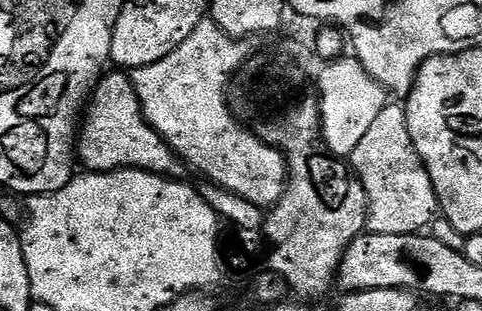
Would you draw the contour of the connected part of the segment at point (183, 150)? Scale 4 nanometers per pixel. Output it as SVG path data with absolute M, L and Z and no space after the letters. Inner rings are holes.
M204 19L197 23L197 27L193 27L193 35L189 35L189 39L181 43L181 47L169 51L165 59L149 63L149 67L130 70L129 76L147 122L167 140L168 145L190 168L192 165L193 168L200 169L204 178L241 195L241 199L249 199L249 203L270 207L276 205L287 190L287 160L275 146L266 145L250 128L244 127L231 111L229 90L233 78L248 60L246 51L239 45L242 44L221 31L215 21Z

